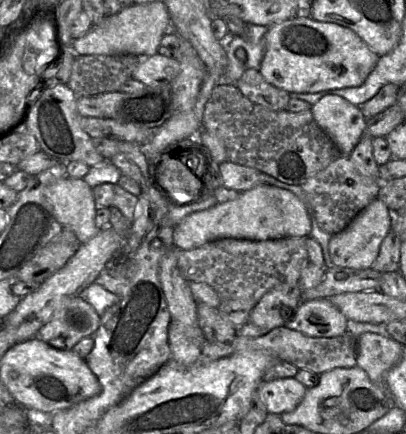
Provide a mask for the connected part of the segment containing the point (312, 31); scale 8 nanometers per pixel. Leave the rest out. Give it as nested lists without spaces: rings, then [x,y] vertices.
[[[311,17],[287,19],[268,26],[258,71],[265,80],[289,93],[316,93],[358,87],[376,66],[380,56],[351,29]]]

